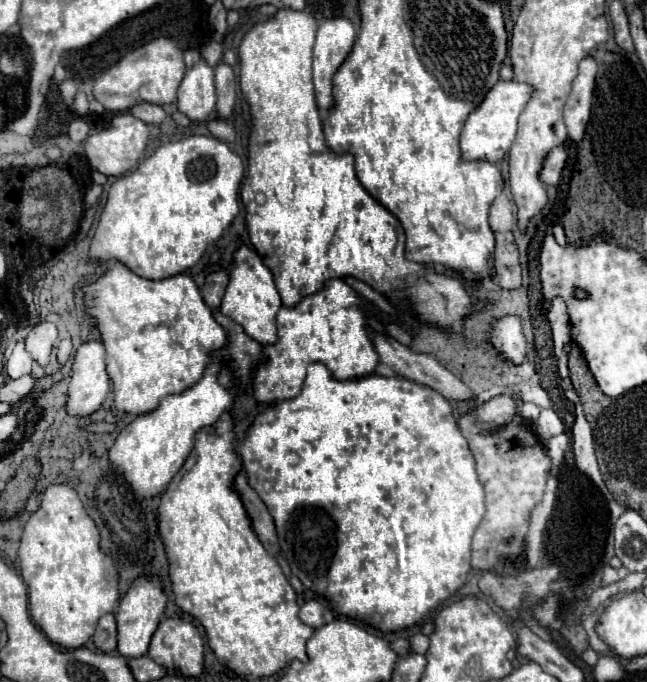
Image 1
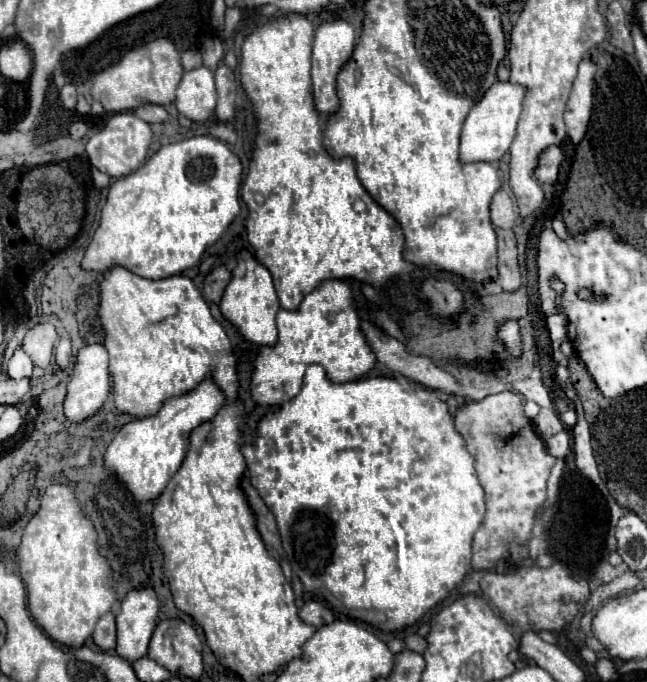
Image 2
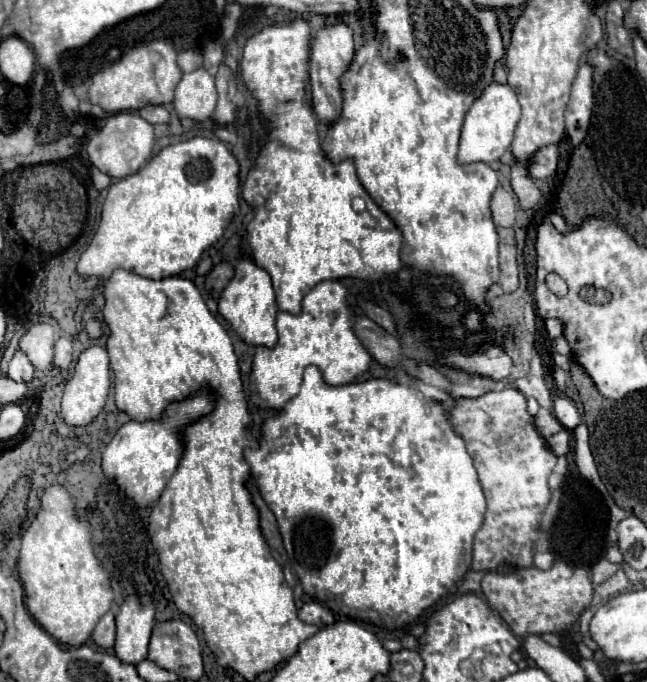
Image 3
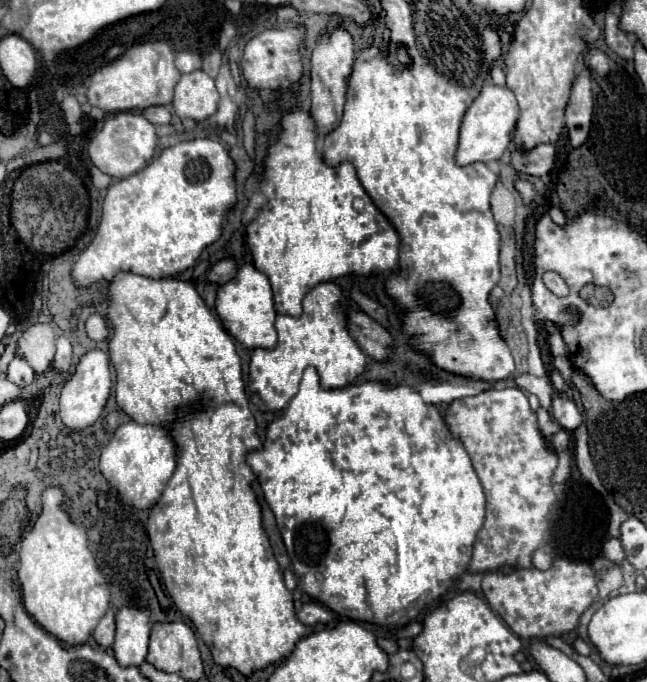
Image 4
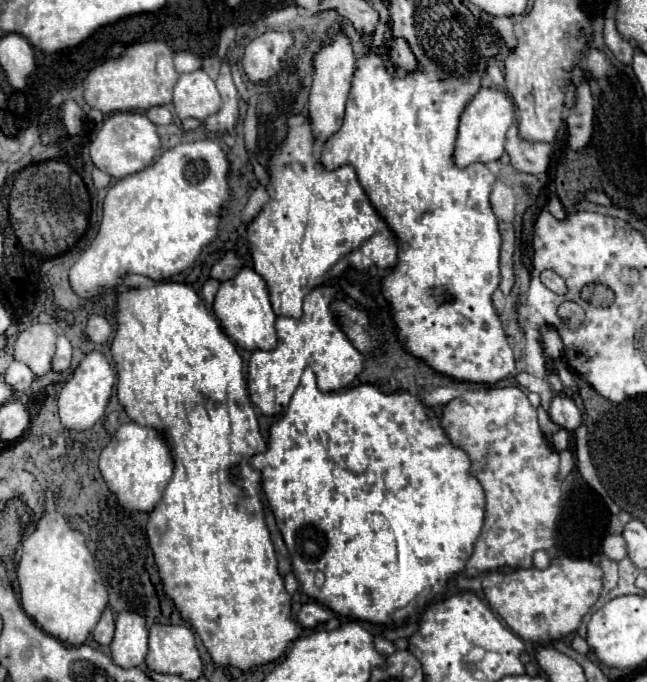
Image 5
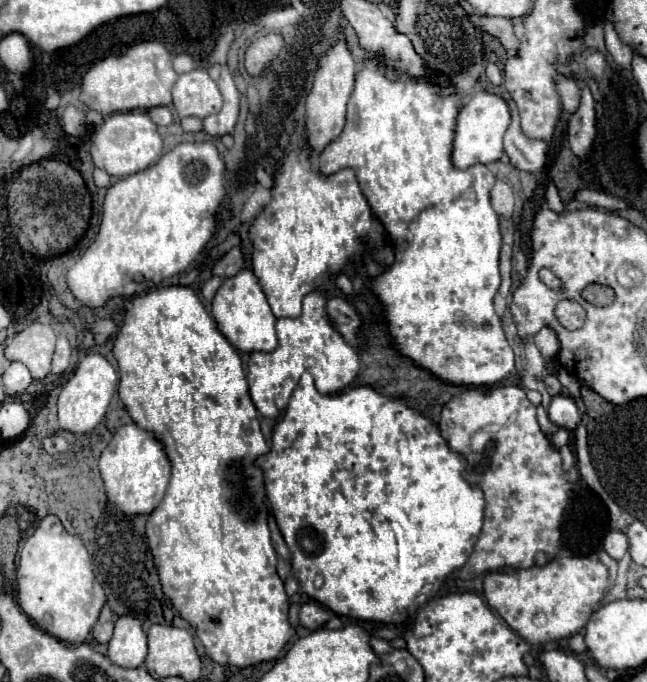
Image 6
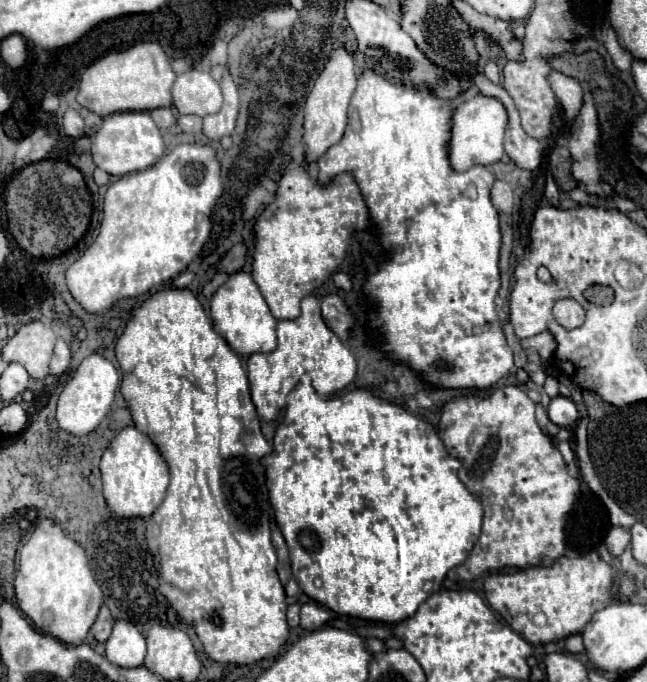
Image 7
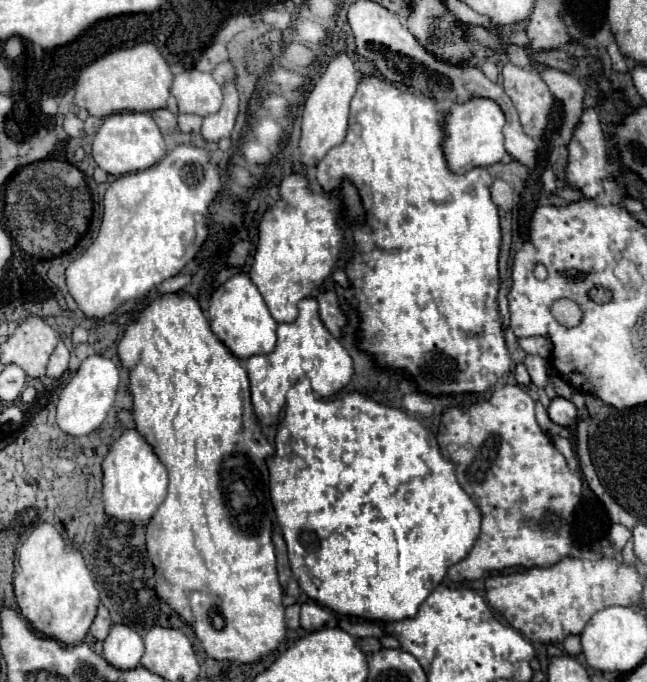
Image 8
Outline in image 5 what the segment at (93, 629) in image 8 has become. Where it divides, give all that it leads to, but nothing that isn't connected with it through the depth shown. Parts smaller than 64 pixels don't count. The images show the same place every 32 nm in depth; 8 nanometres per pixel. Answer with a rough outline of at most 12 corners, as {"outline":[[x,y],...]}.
{"outline":[[102,612],[92,636],[108,646],[114,638],[114,614]]}

